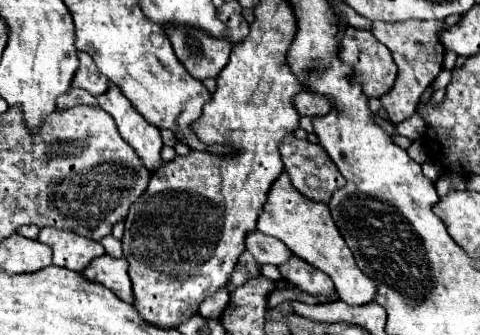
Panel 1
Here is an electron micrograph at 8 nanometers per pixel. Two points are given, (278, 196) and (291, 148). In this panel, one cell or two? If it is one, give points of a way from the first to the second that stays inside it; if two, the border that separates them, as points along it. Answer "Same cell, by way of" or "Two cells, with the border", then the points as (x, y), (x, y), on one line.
Two cells, with the border (285, 171), (288, 171), (292, 184), (302, 194), (304, 194), (306, 198), (314, 200), (314, 202), (321, 202), (322, 204), (327, 204)

